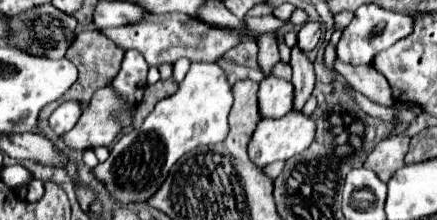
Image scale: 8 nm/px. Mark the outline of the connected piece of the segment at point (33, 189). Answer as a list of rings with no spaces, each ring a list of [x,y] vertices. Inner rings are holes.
[[[34,179],[28,185],[28,201],[30,203],[36,203],[38,199],[42,199],[42,195],[44,195],[44,183],[40,179]]]

